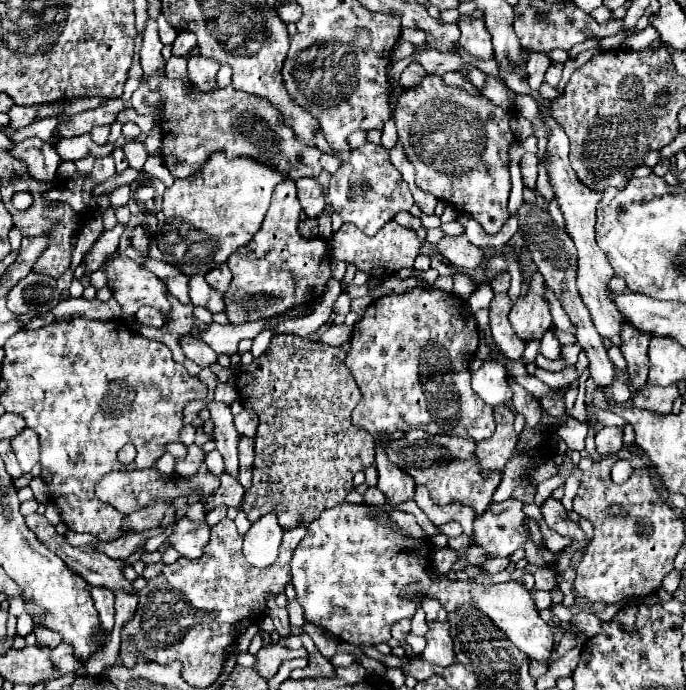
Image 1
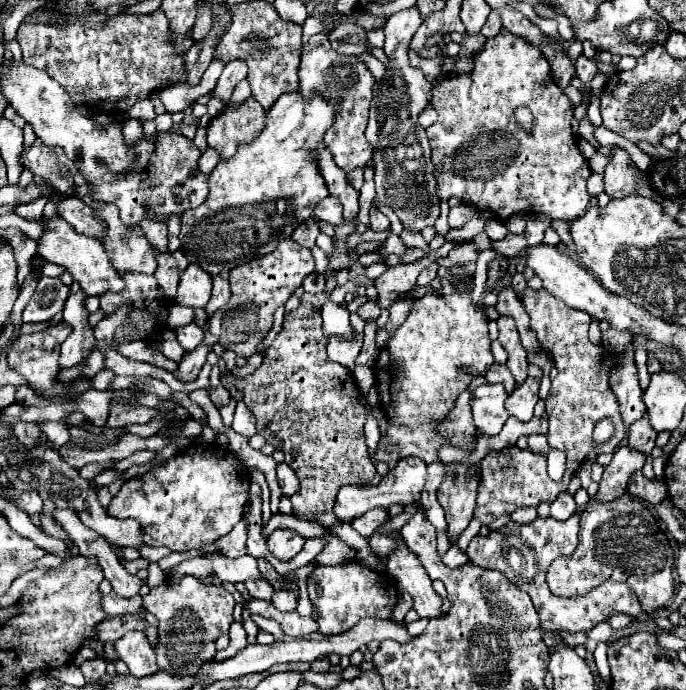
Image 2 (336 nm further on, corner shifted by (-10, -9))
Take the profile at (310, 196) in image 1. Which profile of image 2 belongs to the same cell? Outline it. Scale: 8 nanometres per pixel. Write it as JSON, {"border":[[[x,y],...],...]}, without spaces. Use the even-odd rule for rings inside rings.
{"border":[[[309,219],[309,221],[305,221],[303,225],[299,225],[291,237],[293,237],[293,241],[299,243],[301,247],[311,249],[311,247],[315,245],[315,239],[317,239],[319,233],[321,233],[321,231],[319,231],[317,221],[315,221],[315,219]]]}

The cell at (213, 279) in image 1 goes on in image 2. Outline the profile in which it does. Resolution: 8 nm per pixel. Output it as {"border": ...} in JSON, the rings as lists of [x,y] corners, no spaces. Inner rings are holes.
{"border":[[[213,275],[213,295],[205,307],[205,313],[207,317],[211,317],[219,307],[223,307],[229,299],[229,283],[227,279],[219,277],[219,275]]]}

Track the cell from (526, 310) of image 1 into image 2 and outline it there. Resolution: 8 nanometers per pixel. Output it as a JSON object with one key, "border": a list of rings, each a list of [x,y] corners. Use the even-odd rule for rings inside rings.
{"border":[[[529,367],[529,375],[521,387],[517,387],[509,397],[507,397],[507,413],[517,417],[519,421],[529,421],[533,417],[533,407],[537,405],[539,397],[539,383],[541,383],[541,369],[539,367]]]}

